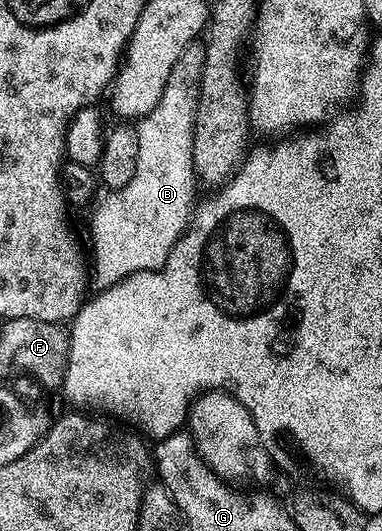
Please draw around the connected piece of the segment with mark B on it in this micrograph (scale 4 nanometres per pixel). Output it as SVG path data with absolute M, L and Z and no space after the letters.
M189 53L174 65L173 71L166 81L157 107L142 119L139 119L136 129L139 141L139 155L136 156L136 173L124 189L111 191L102 204L95 210L90 222L92 238L92 277L91 287L95 293L100 293L117 285L125 278L135 274L153 273L165 265L171 251L179 239L189 229L196 208L194 196L198 189L197 174L192 160L192 140L194 139L194 112L196 98L195 82L201 71L201 55Z

